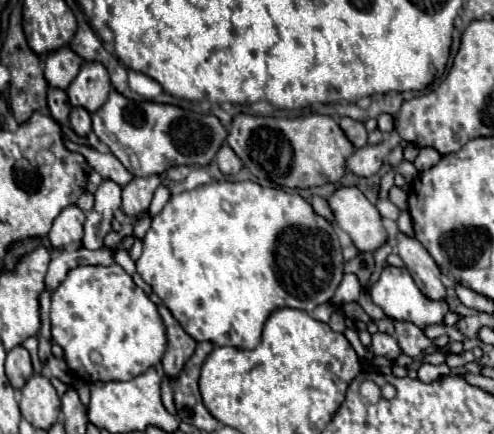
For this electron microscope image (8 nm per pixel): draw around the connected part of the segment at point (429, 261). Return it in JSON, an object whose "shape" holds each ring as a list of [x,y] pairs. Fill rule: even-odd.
{"shape":[[[397,232],[397,254],[405,262],[405,268],[425,296],[429,296],[431,300],[445,298],[441,270],[437,268],[437,264],[433,264],[433,258],[429,256],[429,252],[425,252],[423,244],[417,238]]]}

